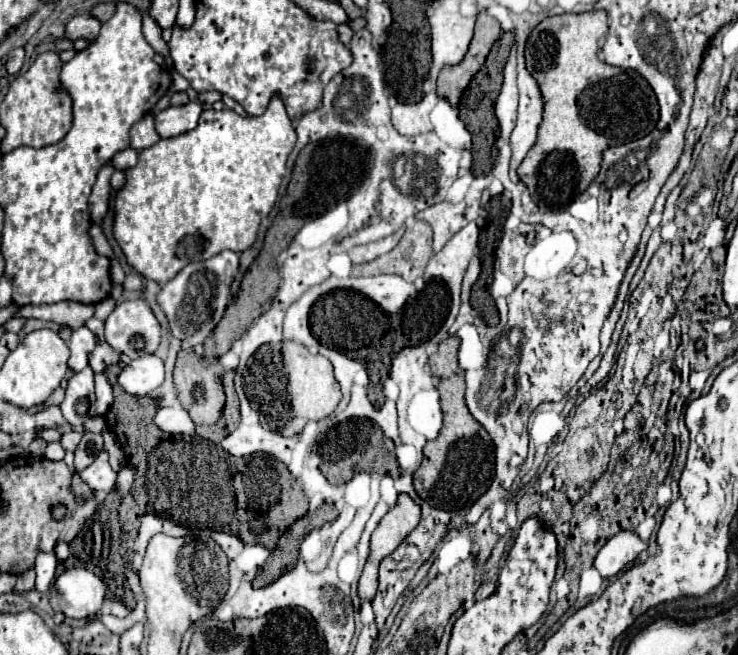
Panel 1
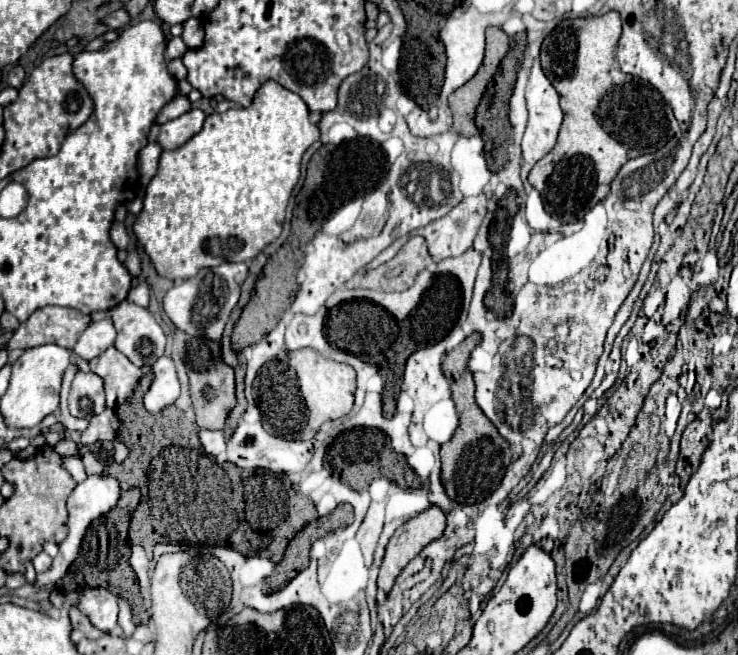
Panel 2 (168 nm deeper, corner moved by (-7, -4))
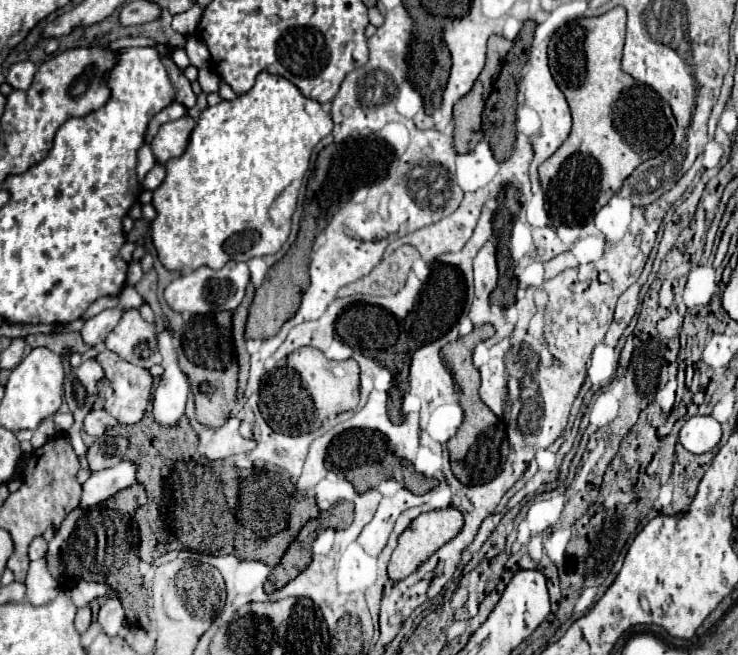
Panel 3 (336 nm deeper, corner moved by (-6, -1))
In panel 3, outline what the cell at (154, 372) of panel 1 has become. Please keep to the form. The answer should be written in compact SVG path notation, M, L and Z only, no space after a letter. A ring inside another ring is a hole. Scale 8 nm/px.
M169 331L159 333L159 353L163 357L161 367L165 371L153 393L153 415L159 425L177 425L185 413L189 381L177 365L177 355Z

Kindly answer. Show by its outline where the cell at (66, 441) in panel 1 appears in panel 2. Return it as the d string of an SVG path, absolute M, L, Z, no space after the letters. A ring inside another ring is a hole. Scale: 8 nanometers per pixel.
M106 408L102 414L96 414L96 416L90 418L90 424L82 432L80 442L84 446L88 446L88 444L94 444L94 442L102 442L102 440L114 440L118 428L120 428L120 420L118 420L116 412Z

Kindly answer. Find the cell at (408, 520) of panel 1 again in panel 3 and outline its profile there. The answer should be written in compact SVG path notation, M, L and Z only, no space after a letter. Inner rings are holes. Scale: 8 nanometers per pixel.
M445 507L445 509L435 509L435 511L427 511L421 513L421 517L413 519L411 525L405 529L405 533L401 533L397 547L391 555L389 567L387 567L387 575L391 581L401 581L405 579L409 573L413 573L423 561L427 561L441 545L445 545L447 541L451 541L459 529L463 527L463 513L453 509L453 507Z

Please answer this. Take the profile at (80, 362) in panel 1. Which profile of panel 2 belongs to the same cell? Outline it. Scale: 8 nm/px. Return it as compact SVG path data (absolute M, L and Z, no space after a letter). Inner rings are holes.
M104 318L100 322L90 322L88 328L78 338L74 352L84 360L92 360L94 356L98 356L106 348L110 348L114 344L114 340L116 340L116 328L110 318Z

